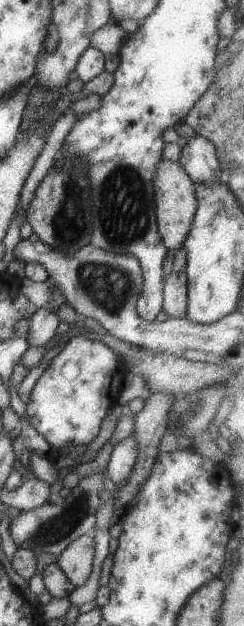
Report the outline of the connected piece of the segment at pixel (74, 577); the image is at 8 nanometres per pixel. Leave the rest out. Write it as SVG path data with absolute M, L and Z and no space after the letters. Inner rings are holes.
M92 533L83 534L70 541L57 556L56 564L74 587L83 585L89 577L93 562L93 545L95 543Z

